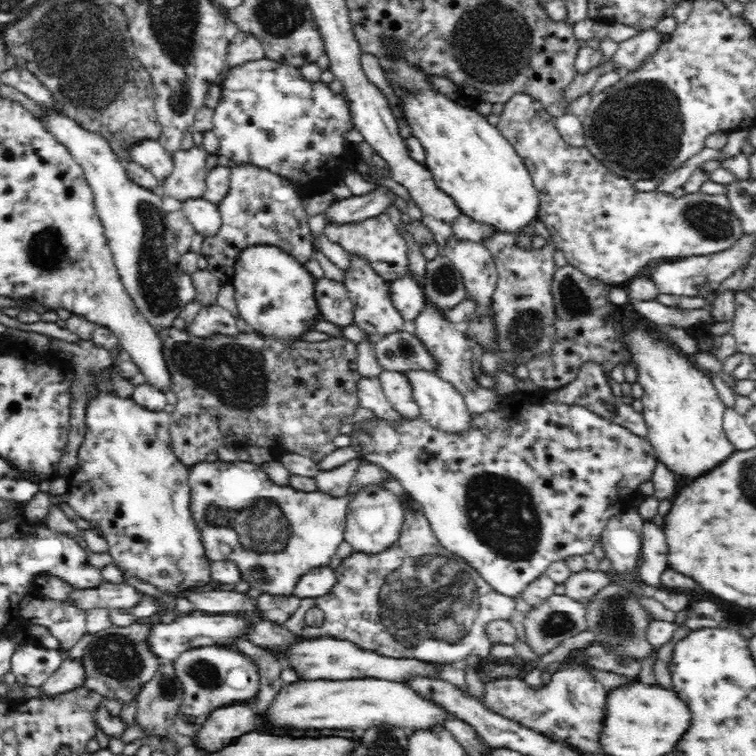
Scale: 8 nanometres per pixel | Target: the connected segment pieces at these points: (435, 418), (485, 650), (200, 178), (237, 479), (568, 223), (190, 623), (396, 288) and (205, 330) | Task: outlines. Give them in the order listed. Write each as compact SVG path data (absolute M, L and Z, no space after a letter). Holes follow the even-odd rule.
M408 367L401 373L410 385L414 401L419 406L420 414L424 415L426 421L432 425L444 429L462 429L467 424L468 408L465 400L465 392L460 391L453 382L446 380L436 371L426 370L422 367Z
M417 505L413 510L406 509L401 536L396 544L376 554L354 551L342 559L335 571L337 579L334 586L326 594L303 599L300 608L287 620L284 626L292 634L306 637L328 635L351 642L378 656L400 660L416 658L422 662L456 664L462 663L462 658L474 656L485 664L489 658L493 658L493 644L486 632L487 622L519 616L515 597L498 592L466 559L444 548ZM313 606L320 608L324 614L324 620L318 626L310 626L306 622L306 612ZM414 634L418 634L418 646L410 646L410 638L414 638Z
M200 144L172 153L170 174L162 179L165 195L178 198L197 197L203 194L209 153Z
M251 460L226 462L204 461L189 466L190 498L188 510L198 532L201 556L207 564L232 561L239 577L249 588L260 590L271 597L288 597L302 576L312 569L326 566L336 556L343 542L347 497L334 498L317 488L305 491L288 483L275 483L261 466Z
M528 93L511 95L497 125L529 166L539 198L536 216L554 235L568 264L593 278L600 278L608 286L623 286L638 276L645 266L660 258L674 260L726 250L743 233L742 223L727 195L696 192L675 199L672 194L655 190L637 191L629 179L608 170L590 151L570 146L559 133L556 117L542 101Z
M198 609L174 619L173 622L156 622L149 625L145 636L145 648L159 660L174 660L177 656L191 647L232 644L234 636L243 636L241 620L236 620L226 614L208 614Z
M410 276L389 284L391 301L404 322L414 322L421 314L425 301L424 290L420 289Z
M216 304L202 305L195 320L187 325L186 330L193 338L238 336L241 333L237 326L237 318Z

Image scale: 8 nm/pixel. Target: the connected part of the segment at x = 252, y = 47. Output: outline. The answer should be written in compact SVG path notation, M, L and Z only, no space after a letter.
M231 28L227 64L235 65L248 60L264 58L262 41L256 35L242 29Z

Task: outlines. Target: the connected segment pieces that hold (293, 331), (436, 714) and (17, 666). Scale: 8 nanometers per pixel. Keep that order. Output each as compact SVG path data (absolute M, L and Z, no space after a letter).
M254 243L238 252L231 284L239 317L260 335L298 338L306 323L318 314L314 299L315 278L284 248L273 243Z
M348 678L348 680L309 680L283 683L278 694L271 702L268 709L267 719L275 726L300 726L304 731L304 726L312 726L312 728L350 728L350 730L368 730L368 728L378 728L378 726L390 726L390 728L398 728L403 734L412 734L416 730L432 730L436 726L447 724L448 720L456 718L446 706L442 706L436 700L430 700L422 694L418 694L414 688L410 688L404 682L394 682L394 680L382 680L382 678Z
M25 643L17 644L9 658L9 671L22 684L38 686L58 670L66 658L64 651L58 649L34 646L22 648L24 645Z

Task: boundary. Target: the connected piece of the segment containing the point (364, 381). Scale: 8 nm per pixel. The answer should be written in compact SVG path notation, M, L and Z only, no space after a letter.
M359 374L355 382L360 407L368 408L368 410L372 410L374 414L382 418L397 419L402 417L395 412L390 402L386 399L379 375Z

